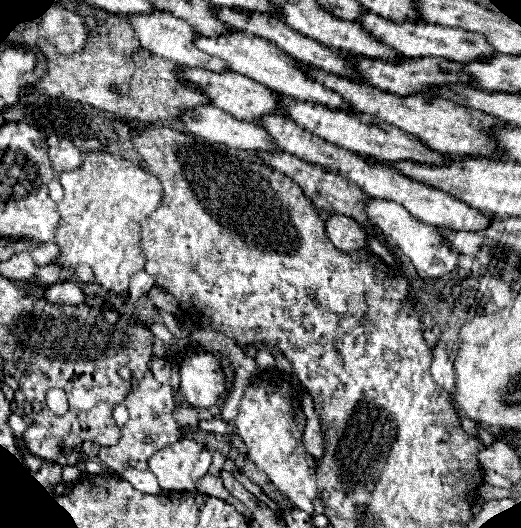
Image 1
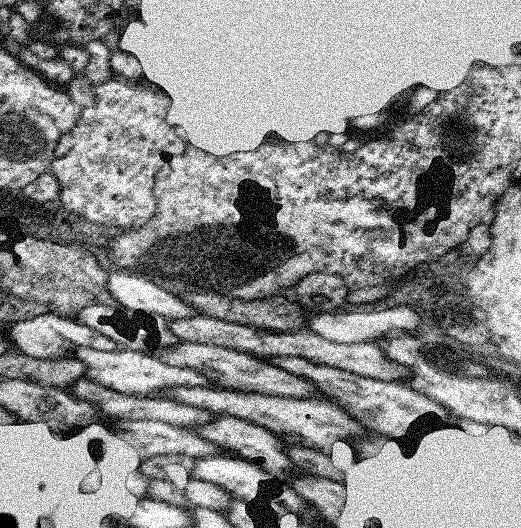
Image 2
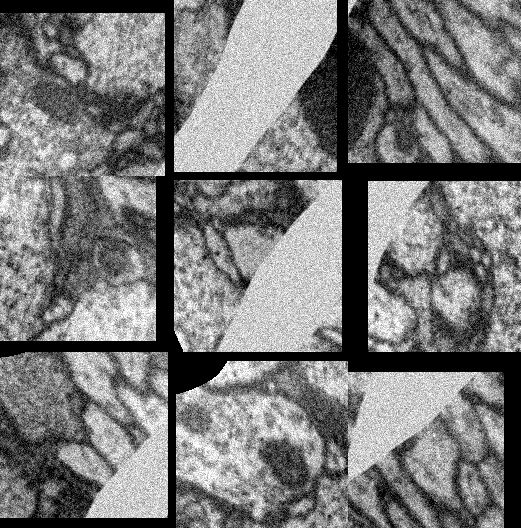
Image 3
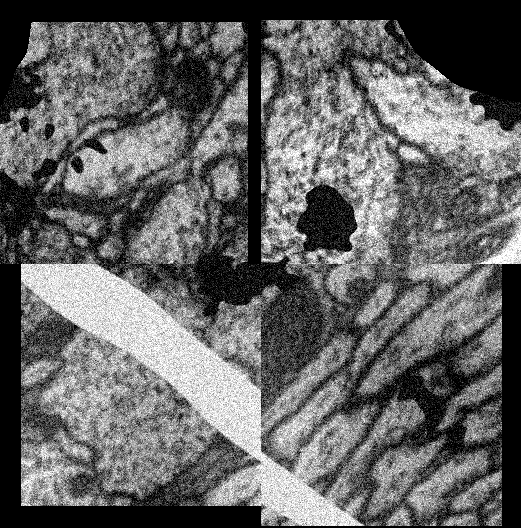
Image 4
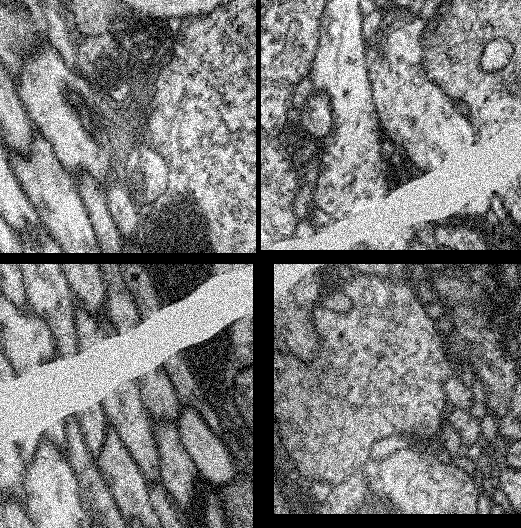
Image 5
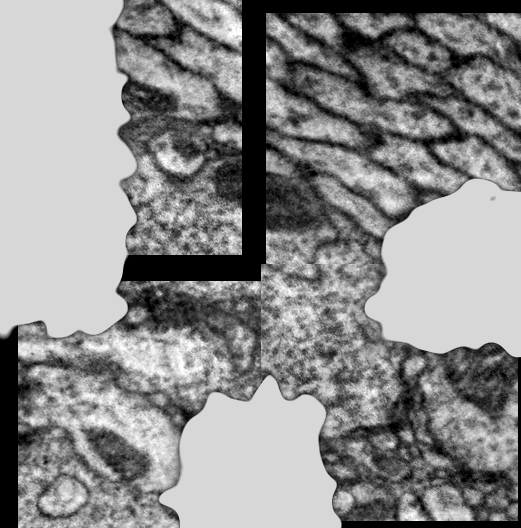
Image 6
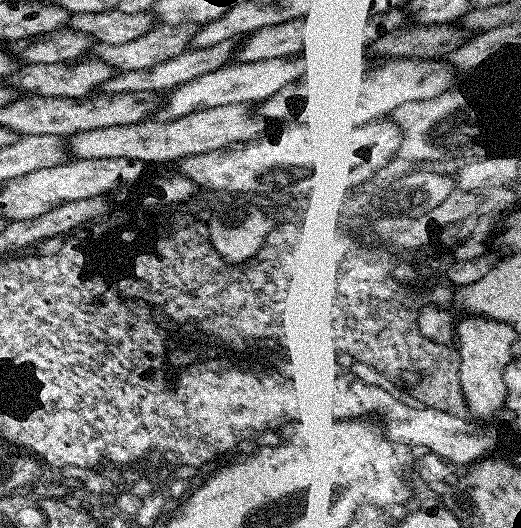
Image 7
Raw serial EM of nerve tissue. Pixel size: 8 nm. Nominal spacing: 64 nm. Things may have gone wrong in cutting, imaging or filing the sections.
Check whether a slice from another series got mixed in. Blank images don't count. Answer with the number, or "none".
none

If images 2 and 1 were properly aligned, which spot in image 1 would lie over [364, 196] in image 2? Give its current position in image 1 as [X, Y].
[325, 334]

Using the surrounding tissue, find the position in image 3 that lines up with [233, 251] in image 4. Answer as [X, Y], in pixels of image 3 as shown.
[469, 216]

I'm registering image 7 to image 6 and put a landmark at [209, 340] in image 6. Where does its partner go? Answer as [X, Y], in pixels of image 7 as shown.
[209, 377]

